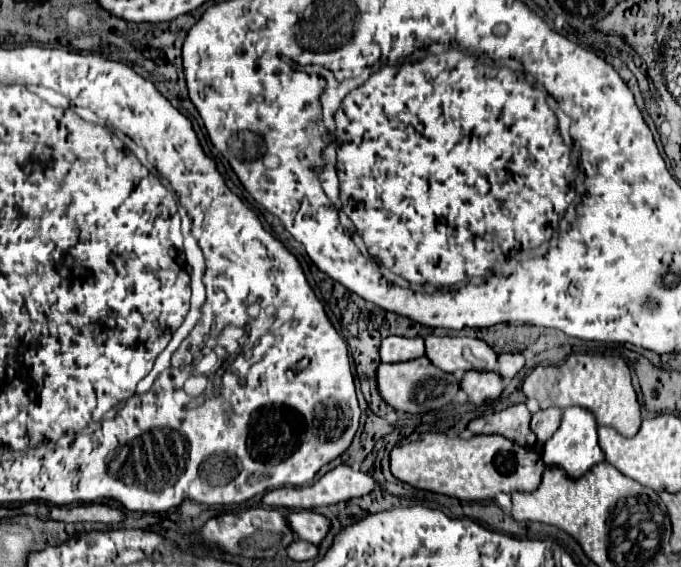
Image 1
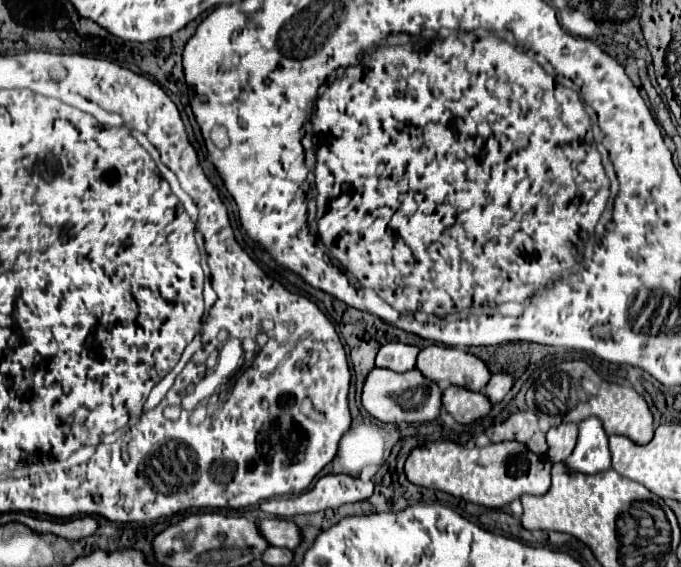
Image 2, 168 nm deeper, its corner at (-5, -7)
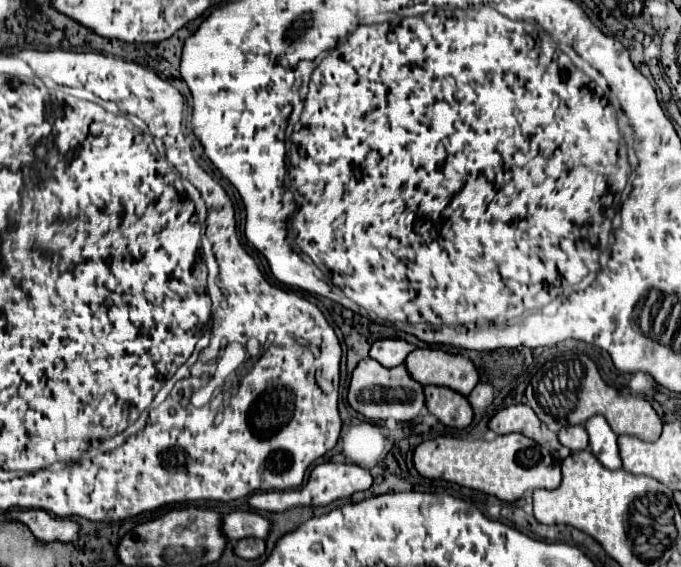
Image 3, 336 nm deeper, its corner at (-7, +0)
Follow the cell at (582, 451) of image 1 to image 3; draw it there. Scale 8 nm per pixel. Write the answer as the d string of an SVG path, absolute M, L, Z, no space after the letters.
M594 415L586 421L586 431L590 435L590 449L596 453L598 461L608 469L620 469L622 461L618 455L616 437L602 415Z

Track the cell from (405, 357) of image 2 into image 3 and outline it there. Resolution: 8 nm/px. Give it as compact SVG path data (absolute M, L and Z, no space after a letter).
M378 339L370 347L370 357L384 367L396 367L402 365L406 355L414 349L416 349L414 345L402 339Z

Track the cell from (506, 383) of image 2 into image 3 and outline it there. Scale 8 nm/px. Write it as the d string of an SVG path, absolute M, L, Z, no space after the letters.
M478 383L474 391L468 395L468 403L474 411L486 409L492 403L492 399L494 399L494 393L492 393L492 385L488 383Z

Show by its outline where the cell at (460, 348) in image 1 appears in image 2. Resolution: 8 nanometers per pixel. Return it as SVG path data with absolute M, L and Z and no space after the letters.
M426 346L416 362L416 368L430 380L450 382L470 390L484 390L490 380L488 366L474 354L450 346Z

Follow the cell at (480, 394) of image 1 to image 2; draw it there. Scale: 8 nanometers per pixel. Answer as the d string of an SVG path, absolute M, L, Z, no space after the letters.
M450 386L444 390L444 408L462 424L480 420L492 410L492 402L484 392L472 392L468 388Z

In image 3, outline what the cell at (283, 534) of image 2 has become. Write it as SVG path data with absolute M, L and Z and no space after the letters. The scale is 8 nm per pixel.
M234 511L222 517L220 529L228 541L238 541L244 537L264 539L268 535L268 519L254 511Z

